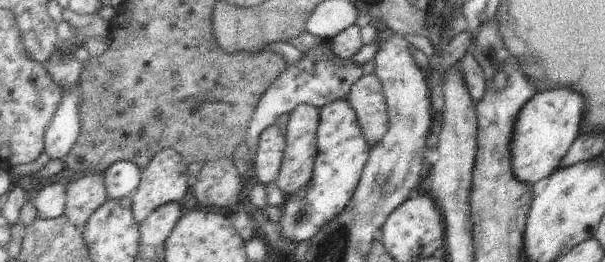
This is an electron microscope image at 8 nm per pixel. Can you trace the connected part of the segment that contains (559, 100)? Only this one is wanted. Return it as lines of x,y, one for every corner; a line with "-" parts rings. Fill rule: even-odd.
559,88
535,93
520,109
512,132
510,158
512,174
516,180
533,186
535,182
549,177
574,141
580,135
580,122
583,116
584,98
568,88

